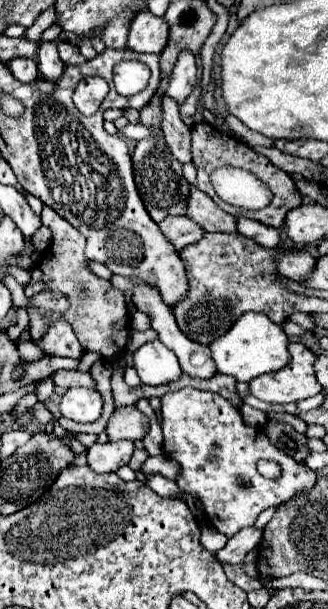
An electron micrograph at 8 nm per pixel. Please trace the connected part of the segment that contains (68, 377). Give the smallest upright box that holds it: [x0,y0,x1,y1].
[53,370,95,388]

